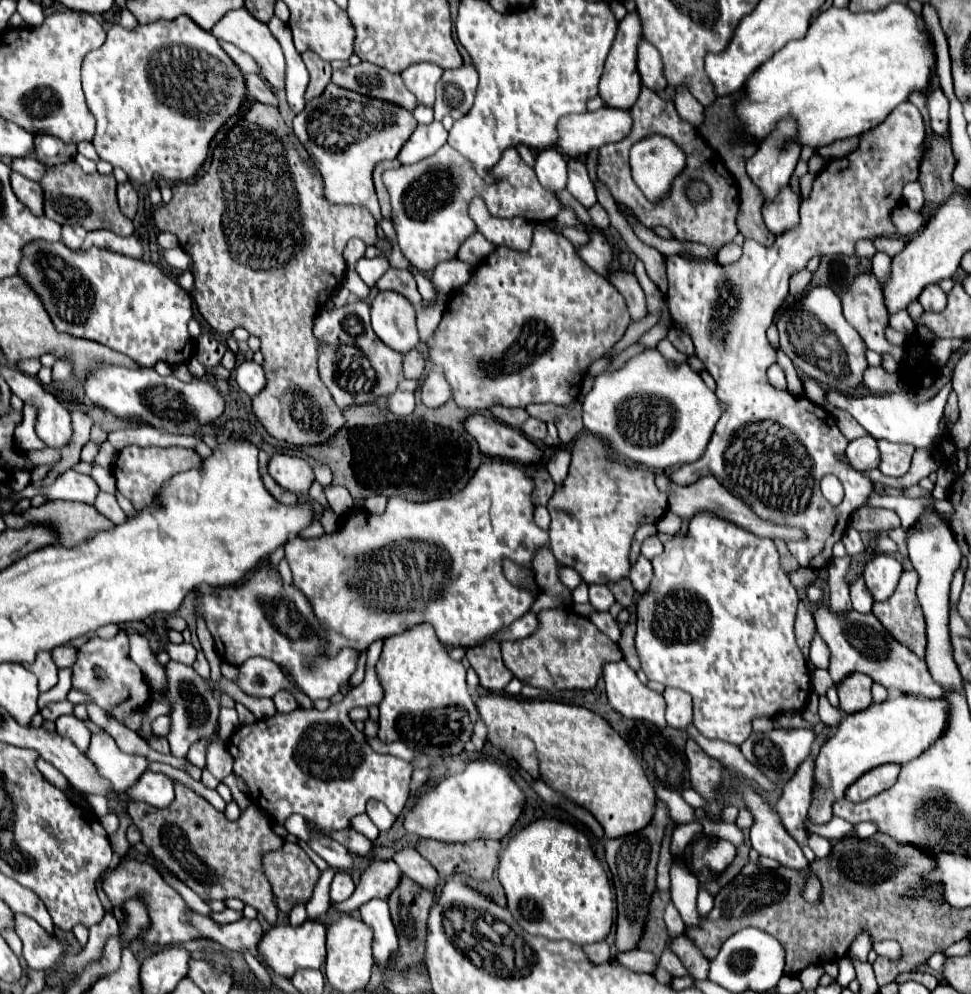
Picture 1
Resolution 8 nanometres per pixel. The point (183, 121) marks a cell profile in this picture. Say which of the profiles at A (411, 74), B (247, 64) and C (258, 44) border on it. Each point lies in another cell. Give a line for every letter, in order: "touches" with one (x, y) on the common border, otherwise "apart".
A: apart
B: touches (231, 58)
C: touches (215, 36)

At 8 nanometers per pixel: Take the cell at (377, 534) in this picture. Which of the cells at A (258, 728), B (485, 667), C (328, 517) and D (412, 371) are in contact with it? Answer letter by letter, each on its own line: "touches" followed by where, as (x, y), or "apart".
A: touches (373, 642)
B: touches (477, 643)
C: touches (336, 529)
D: apart

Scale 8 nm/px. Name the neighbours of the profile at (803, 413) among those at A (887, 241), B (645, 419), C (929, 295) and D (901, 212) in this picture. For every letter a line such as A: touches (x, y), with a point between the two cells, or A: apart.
A: touches (883, 234)
B: touches (710, 436)
C: apart
D: touches (890, 218)

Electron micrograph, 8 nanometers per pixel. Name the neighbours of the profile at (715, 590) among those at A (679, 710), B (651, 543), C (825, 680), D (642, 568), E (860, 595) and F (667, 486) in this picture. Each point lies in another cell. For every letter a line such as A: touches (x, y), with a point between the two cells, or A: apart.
A: touches (686, 693)
B: touches (660, 554)
C: touches (810, 682)
D: touches (650, 580)
E: apart
F: touches (733, 524)

